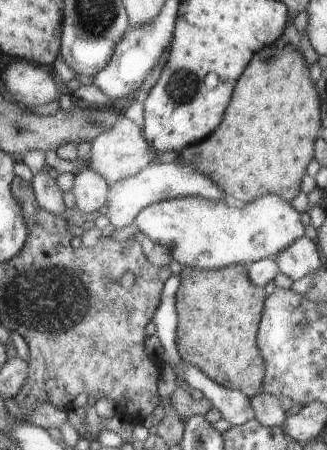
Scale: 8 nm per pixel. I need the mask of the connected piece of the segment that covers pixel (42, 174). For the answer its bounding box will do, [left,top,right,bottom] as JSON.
[30,168,66,215]

